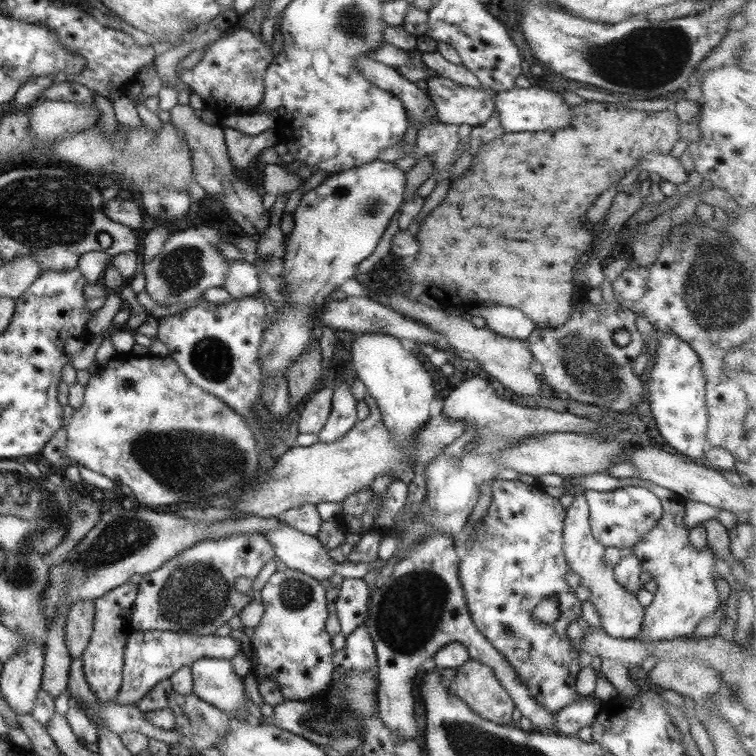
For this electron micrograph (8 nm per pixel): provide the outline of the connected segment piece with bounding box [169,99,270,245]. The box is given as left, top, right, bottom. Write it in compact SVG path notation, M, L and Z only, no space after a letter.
M182 99L170 111L170 123L177 129L184 131L184 140L190 149L194 182L205 189L208 195L222 199L224 210L228 216L248 234L258 245L260 236L270 224L269 211L264 209L262 196L252 189L245 179L236 176L235 169L228 157L228 149L223 134L224 126L219 124L210 126L202 121L200 112L196 112L186 100Z

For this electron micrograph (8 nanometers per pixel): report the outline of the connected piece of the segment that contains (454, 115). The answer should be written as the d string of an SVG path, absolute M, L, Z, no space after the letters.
M444 77L427 79L427 92L443 124L481 127L494 114L494 97L486 89L458 84Z

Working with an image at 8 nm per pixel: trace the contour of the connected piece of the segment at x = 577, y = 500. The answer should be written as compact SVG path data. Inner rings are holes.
M579 490L574 495L574 503L567 509L564 520L564 555L572 573L580 575L580 586L590 589L588 600L594 604L601 616L603 630L612 638L624 640L639 639L644 621L645 608L640 605L636 594L630 594L615 580L613 568L604 560L605 546L594 538L589 523L589 505L585 498L584 490Z

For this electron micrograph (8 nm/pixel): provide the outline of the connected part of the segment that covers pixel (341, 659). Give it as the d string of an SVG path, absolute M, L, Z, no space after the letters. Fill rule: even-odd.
M364 624L346 636L345 646L335 651L333 663L336 677L344 676L350 670L366 670L377 666L374 642Z

